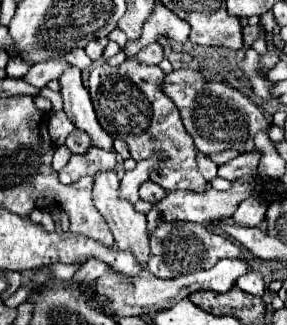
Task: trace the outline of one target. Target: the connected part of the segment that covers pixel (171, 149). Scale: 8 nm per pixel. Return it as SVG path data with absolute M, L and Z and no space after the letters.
M128 58L122 66L112 68L108 64L96 66L90 72L88 90L102 128L112 138L122 138L130 144L130 154L136 162L150 156L160 156L160 166L150 172L150 180L164 190L192 190L206 192L208 182L202 178L196 166L196 148L192 138L182 126L176 104L162 92L164 72L160 66L148 66L136 58Z

